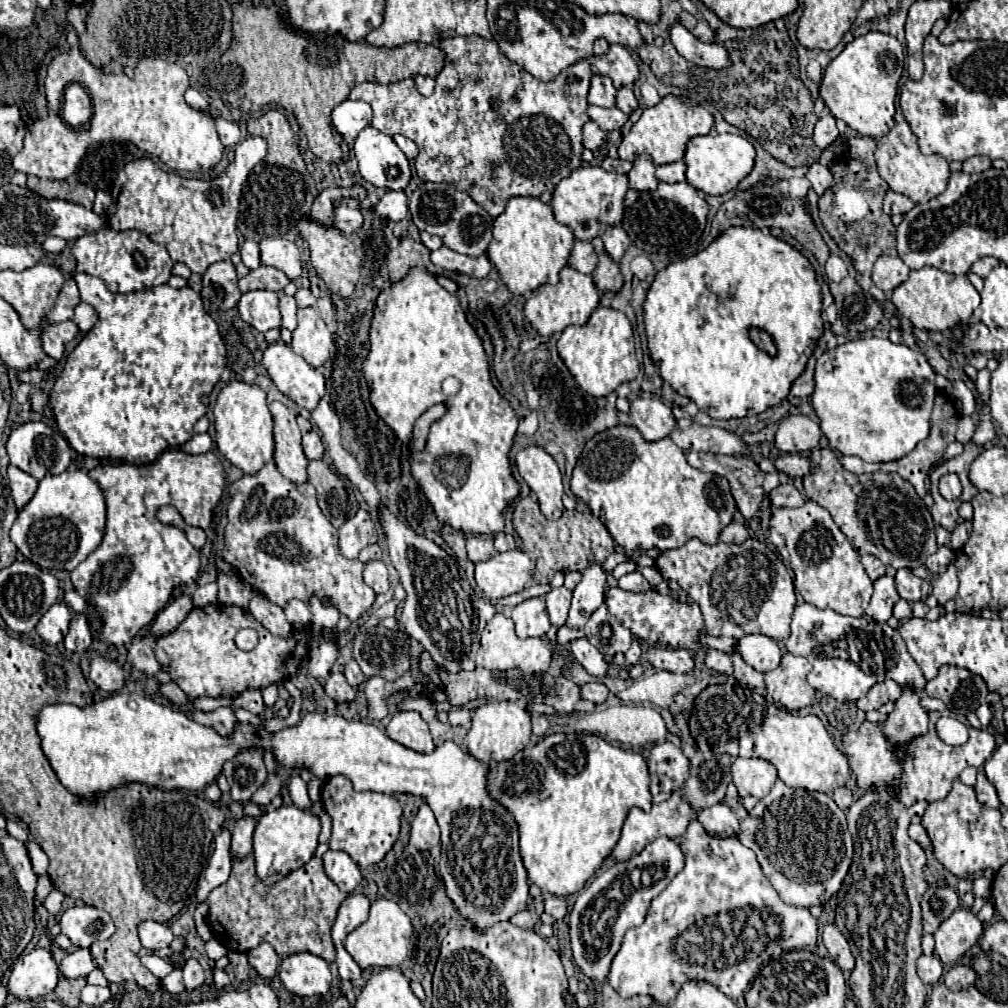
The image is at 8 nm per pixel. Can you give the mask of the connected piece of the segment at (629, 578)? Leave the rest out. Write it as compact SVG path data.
M629 573L629 575L623 575L619 579L619 587L623 591L629 591L629 593L647 593L651 591L651 585L647 583L647 579L641 575L641 573Z

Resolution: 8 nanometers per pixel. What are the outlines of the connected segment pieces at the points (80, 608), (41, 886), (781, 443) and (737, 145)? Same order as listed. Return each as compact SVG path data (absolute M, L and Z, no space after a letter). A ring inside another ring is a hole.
M71 590L64 594L64 601L67 605L77 613L84 612L87 602L75 590Z
M39 877L39 881L37 881L37 889L35 889L35 907L43 905L45 897L47 897L51 891L53 891L53 885L51 885L49 877Z
M789 415L781 419L775 433L775 445L781 453L809 453L819 445L819 423L807 415Z
M709 133L705 137L693 137L687 143L685 151L685 165L687 165L687 183L707 195L723 195L733 191L741 179L745 179L753 165L755 165L755 147L743 135L733 133Z

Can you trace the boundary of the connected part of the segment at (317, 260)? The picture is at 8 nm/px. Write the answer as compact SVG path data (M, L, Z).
M301 219L297 221L297 231L299 235L309 243L309 251L311 251L311 263L317 271L317 275L325 281L325 285L329 287L329 291L341 299L349 299L355 291L355 283L359 279L359 271L361 271L361 261L355 255L355 247L353 243L333 225L321 225L313 219Z

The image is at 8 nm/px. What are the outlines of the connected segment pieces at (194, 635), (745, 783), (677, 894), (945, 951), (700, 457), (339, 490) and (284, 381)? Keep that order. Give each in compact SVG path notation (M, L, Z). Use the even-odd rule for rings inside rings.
M213 603L195 607L173 633L157 639L157 661L171 665L171 679L189 699L231 697L247 687L265 689L281 679L289 679L307 655L309 639L311 631L293 631L291 639L275 639L249 611ZM247 627L259 633L259 643L253 651L239 651L233 637L239 629Z
M737 757L731 765L731 777L741 797L753 795L761 799L771 791L773 783L777 781L777 771L769 761Z
M695 819L689 823L681 849L685 853L683 871L651 901L643 925L631 927L625 933L621 949L617 951L611 969L609 985L623 997L651 995L657 1003L669 1005L683 985L683 979L703 979L713 983L733 1001L745 995L755 975L783 951L809 949L817 943L817 919L805 907L787 905L763 875L755 853L737 837L711 837Z
M957 909L935 931L935 953L945 967L951 967L983 933L983 925L969 909Z
M687 453L688 463L691 463L695 469L701 469L703 473L717 473L725 477L731 483L731 495L737 501L737 509L745 519L753 517L759 507L763 497L780 485L778 473L761 473L759 467L753 463L751 457L747 455L713 455L713 453Z
M321 459L319 461L309 461L309 481L317 489L319 495L327 499L329 505L329 515L333 527L341 527L347 519L347 489L345 481Z
M271 343L263 353L263 365L265 365L269 377L273 379L273 383L277 385L277 389L285 397L295 401L299 407L305 407L305 409L313 411L319 405L319 401L325 397L325 377L315 367L307 365L303 361L303 357L299 357L289 345Z

